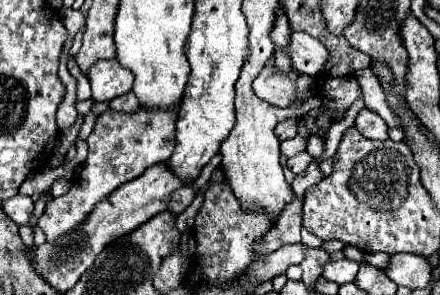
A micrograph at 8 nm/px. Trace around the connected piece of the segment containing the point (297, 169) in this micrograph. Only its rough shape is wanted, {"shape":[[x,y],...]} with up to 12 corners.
{"shape":[[307,152],[287,160],[293,174],[305,172],[311,158]]}

